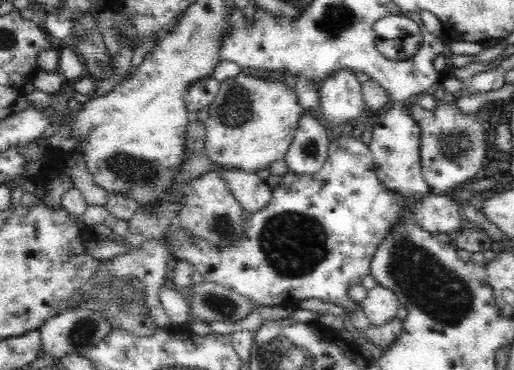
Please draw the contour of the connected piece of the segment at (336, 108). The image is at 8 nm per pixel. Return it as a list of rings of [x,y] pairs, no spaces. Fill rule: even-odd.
[[[345,67],[333,71],[318,91],[318,106],[326,119],[338,125],[359,118],[364,111],[362,85]]]

